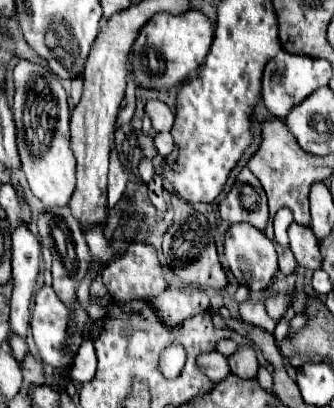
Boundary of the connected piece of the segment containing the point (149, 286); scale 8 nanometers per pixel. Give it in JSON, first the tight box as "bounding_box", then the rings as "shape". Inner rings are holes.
{"bounding_box":[102,239,166,301],"shape":[[[138,239],[128,245],[126,253],[118,255],[110,265],[104,267],[102,271],[102,283],[106,285],[108,293],[112,295],[114,301],[150,301],[166,291],[166,283],[162,279],[162,273],[158,269],[158,259],[156,251],[152,249],[148,240]]]}

